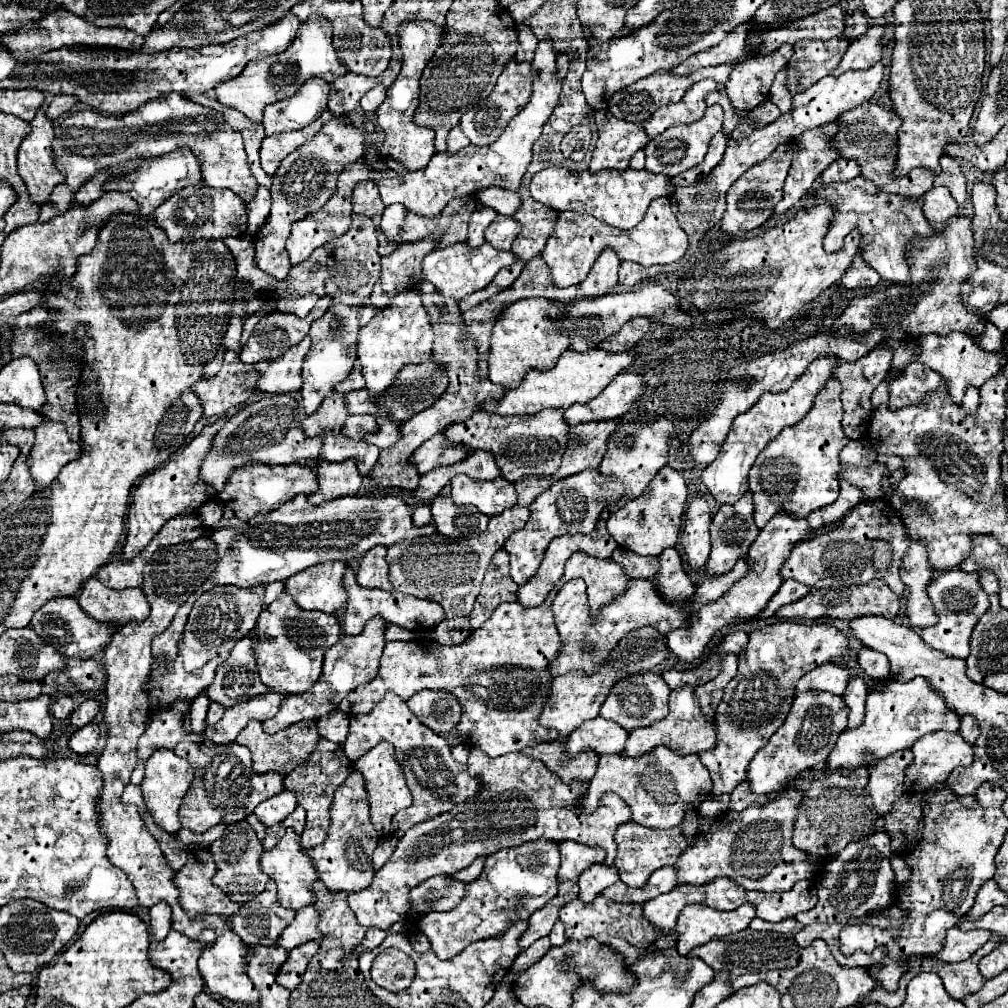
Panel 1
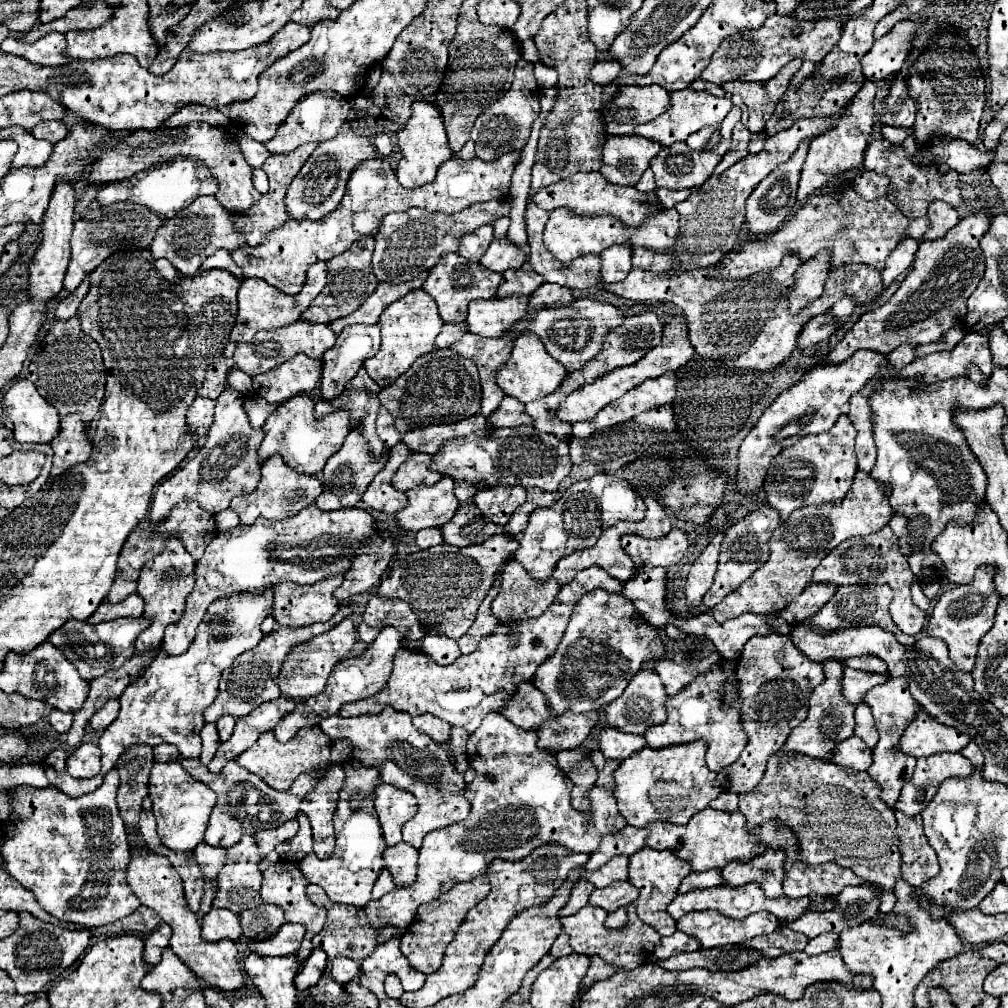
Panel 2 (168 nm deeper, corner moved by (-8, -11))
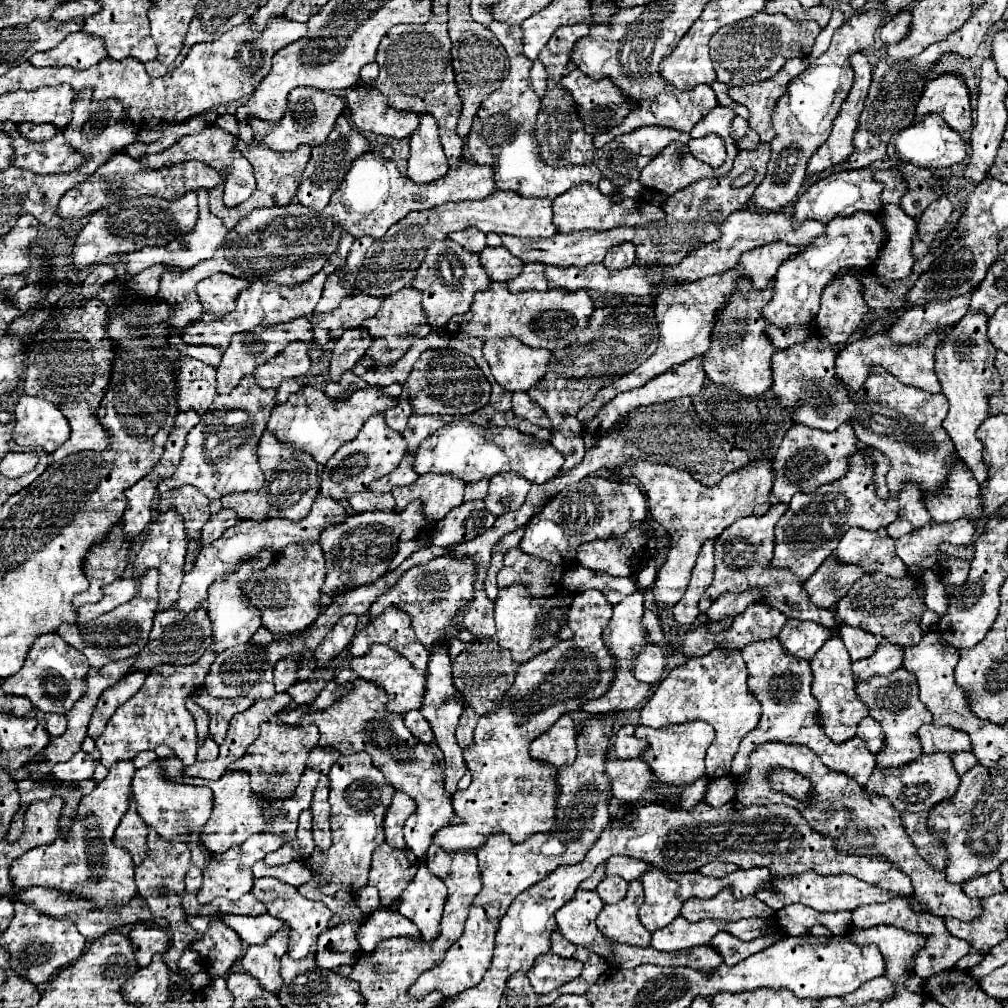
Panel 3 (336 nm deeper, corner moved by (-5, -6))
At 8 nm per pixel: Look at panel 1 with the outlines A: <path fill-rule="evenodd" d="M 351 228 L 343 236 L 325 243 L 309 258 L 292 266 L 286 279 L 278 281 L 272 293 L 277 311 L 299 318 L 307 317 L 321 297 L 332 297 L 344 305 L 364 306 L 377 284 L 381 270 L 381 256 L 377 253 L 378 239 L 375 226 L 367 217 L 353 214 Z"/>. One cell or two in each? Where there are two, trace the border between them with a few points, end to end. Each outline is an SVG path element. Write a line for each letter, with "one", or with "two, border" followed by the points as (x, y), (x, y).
A: one

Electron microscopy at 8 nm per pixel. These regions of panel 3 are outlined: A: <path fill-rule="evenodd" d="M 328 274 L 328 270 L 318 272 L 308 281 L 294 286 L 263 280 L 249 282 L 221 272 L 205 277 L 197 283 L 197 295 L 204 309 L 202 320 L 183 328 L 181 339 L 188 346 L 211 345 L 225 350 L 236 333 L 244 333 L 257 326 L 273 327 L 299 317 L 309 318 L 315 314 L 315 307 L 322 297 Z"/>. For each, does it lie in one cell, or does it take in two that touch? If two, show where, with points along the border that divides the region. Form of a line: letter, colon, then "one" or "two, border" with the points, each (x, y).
A: two, border (251, 282), (236, 297), (233, 310), (223, 315), (217, 315), (210, 311), (204, 312)

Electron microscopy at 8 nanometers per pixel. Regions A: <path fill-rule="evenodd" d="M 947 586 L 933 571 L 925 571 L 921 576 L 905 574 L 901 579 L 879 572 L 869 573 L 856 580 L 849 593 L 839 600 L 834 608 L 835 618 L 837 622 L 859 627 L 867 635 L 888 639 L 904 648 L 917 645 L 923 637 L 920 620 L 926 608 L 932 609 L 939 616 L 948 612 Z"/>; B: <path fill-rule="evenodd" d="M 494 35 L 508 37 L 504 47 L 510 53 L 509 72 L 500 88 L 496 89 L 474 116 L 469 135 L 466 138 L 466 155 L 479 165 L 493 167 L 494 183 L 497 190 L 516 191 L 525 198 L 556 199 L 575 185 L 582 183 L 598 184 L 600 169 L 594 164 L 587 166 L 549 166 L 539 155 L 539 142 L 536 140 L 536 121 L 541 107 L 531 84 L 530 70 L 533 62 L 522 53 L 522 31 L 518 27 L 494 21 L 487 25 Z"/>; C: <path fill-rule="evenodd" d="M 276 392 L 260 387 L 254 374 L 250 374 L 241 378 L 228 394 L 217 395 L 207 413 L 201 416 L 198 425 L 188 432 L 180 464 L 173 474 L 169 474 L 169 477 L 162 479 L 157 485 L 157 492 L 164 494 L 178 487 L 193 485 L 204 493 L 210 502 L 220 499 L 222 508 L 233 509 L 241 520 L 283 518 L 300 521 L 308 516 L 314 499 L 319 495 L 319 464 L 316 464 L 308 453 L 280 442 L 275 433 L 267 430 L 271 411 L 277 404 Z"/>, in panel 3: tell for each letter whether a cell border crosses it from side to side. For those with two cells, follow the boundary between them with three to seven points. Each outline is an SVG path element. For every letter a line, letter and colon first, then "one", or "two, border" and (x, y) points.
A: two, border (921, 575), (924, 585), (924, 601), (927, 606)
B: one
C: two, border (266, 429), (256, 449), (263, 484), (255, 490), (231, 492), (221, 500)

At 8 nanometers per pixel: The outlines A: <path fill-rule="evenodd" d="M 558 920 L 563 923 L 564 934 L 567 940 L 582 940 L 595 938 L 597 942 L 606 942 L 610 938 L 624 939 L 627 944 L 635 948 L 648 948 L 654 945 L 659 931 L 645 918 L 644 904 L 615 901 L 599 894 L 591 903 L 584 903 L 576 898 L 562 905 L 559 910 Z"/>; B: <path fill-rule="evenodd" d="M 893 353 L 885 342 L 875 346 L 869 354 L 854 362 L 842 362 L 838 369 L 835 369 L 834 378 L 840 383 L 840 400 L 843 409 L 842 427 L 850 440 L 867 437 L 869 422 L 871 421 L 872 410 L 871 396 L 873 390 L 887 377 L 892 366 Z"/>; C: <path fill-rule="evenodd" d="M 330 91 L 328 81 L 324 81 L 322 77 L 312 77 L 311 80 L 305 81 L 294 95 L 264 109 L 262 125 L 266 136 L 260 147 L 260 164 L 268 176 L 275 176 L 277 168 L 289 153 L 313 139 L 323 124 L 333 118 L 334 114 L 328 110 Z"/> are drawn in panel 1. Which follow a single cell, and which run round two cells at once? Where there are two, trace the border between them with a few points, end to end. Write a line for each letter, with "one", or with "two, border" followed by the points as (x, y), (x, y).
A: one
B: one
C: two, border (327, 110), (317, 120), (313, 120), (303, 128), (266, 136)

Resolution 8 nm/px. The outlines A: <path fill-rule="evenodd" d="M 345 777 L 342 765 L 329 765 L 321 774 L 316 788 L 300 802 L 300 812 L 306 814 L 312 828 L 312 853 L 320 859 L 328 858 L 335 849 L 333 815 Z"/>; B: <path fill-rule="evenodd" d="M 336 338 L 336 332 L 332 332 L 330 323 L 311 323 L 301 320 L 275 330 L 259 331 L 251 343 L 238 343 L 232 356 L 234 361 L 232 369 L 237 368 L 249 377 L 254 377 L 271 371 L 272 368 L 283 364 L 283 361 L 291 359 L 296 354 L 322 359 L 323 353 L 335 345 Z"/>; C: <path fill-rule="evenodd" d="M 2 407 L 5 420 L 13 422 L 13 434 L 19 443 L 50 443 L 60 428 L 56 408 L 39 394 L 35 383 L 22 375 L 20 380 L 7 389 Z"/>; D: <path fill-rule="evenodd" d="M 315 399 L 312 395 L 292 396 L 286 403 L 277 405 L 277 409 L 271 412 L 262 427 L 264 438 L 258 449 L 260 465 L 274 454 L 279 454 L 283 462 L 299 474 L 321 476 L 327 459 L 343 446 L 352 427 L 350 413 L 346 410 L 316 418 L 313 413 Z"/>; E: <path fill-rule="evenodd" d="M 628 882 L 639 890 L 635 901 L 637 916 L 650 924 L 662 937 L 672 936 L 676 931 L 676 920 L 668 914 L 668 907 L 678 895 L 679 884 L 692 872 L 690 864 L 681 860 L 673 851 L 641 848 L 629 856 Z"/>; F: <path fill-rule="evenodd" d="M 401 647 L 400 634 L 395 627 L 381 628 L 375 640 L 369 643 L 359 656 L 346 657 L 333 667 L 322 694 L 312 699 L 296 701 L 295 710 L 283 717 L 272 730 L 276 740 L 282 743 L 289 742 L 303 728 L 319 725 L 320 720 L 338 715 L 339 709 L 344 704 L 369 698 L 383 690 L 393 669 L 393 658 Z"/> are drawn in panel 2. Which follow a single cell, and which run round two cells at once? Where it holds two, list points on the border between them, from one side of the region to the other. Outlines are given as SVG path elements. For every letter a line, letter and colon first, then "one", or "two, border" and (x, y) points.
A: one
B: one
C: one
D: one
E: one
F: one

